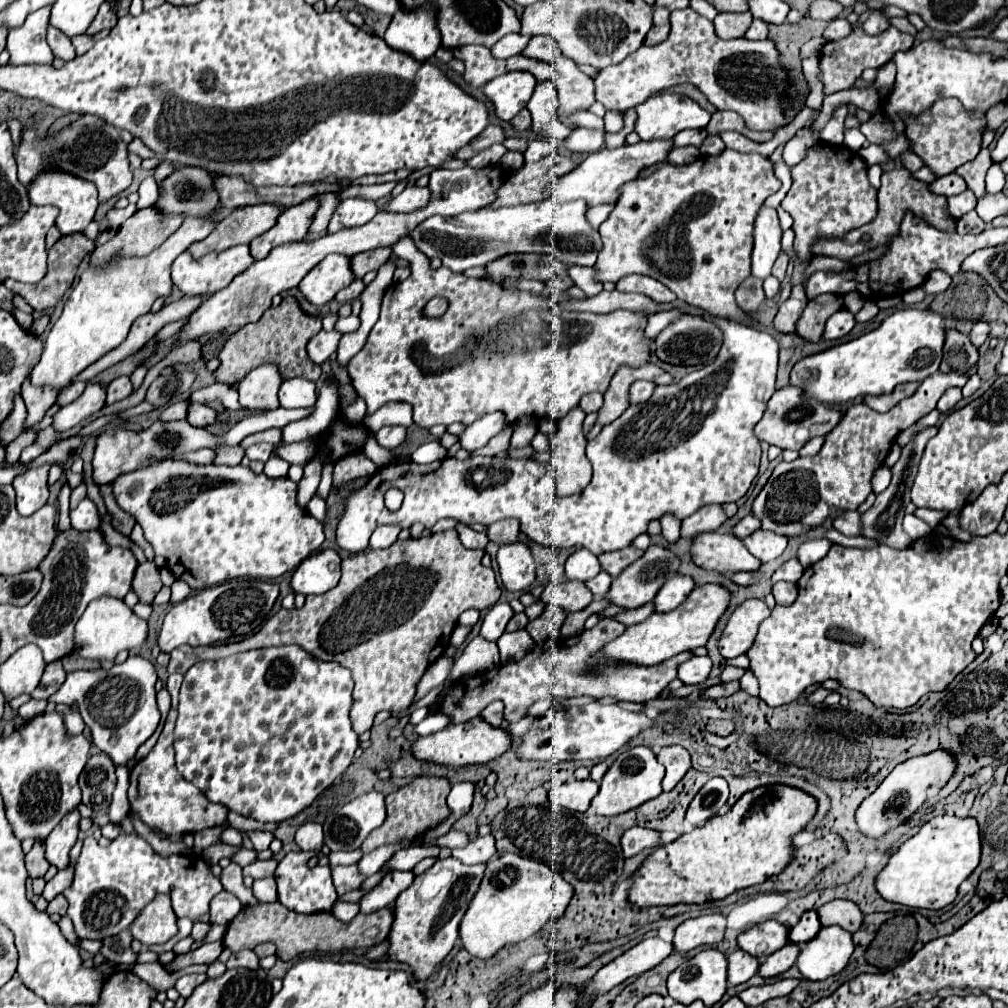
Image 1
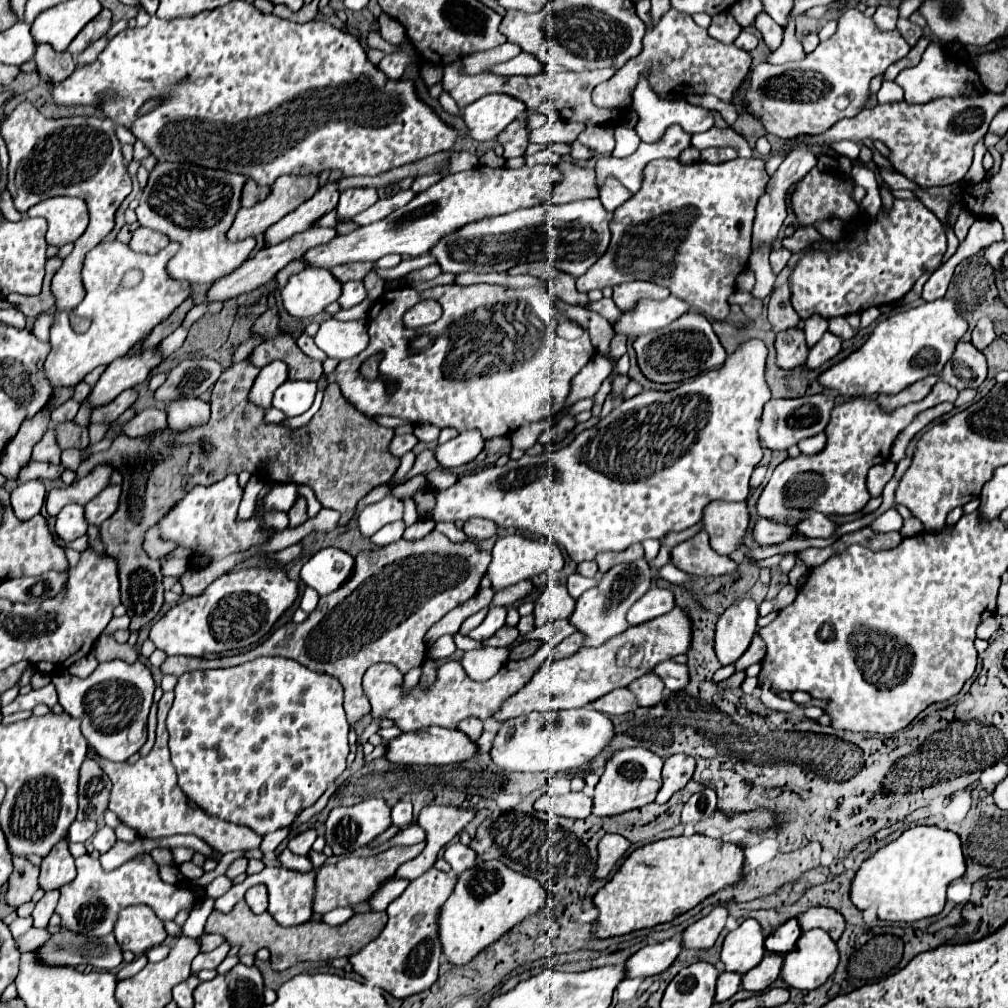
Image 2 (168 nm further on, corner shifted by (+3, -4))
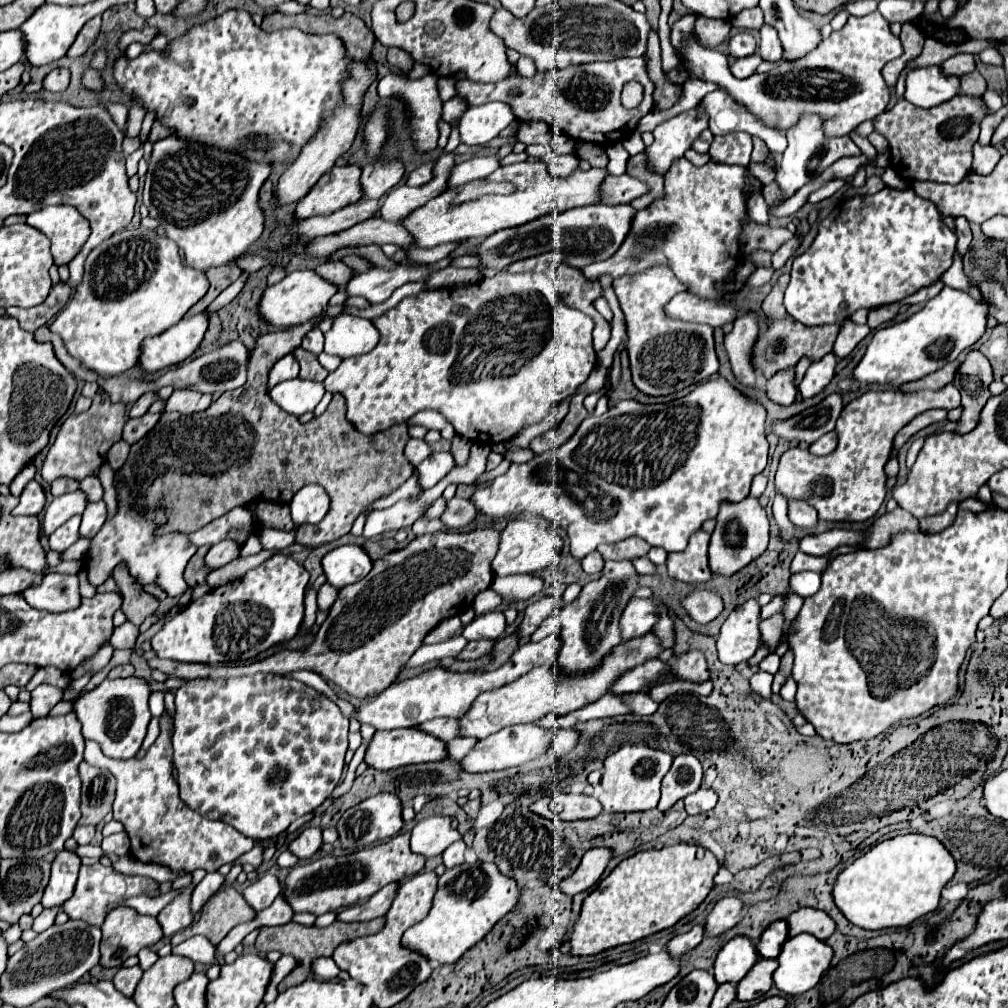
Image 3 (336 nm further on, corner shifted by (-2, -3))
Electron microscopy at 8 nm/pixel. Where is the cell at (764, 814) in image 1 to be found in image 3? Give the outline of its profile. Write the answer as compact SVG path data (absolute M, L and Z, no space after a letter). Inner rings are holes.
M680 842L660 850L652 848L632 854L622 860L584 900L582 914L568 938L572 944L570 952L576 956L598 954L674 926L680 918L702 904L714 888L714 876L718 870L718 858L710 850L700 852L696 844Z

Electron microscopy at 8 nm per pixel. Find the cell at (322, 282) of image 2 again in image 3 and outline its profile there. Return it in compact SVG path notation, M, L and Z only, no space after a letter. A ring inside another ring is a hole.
M298 270L286 274L284 280L280 280L274 286L268 286L260 300L260 314L268 324L274 326L296 326L308 322L312 316L318 316L328 306L328 300L338 292L338 286L318 276L314 270Z

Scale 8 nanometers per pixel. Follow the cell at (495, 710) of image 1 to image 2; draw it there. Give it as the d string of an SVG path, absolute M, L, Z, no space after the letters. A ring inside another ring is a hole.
M467 717L467 719L463 719L463 721L457 725L457 731L465 733L471 741L475 741L475 739L483 733L483 723L481 723L481 719L477 719L477 717Z

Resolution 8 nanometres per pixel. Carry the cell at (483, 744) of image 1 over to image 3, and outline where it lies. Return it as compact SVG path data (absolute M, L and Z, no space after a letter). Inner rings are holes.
M398 728L376 732L364 760L376 770L392 770L408 764L444 760L446 756L448 748L444 740L420 728Z

